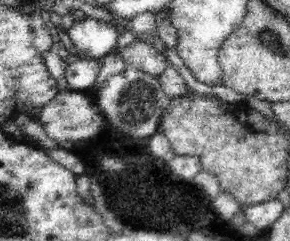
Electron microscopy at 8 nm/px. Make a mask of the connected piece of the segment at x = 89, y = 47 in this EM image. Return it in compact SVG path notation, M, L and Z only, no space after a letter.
M89 17L73 23L67 32L78 51L88 57L109 54L120 34L112 24Z

